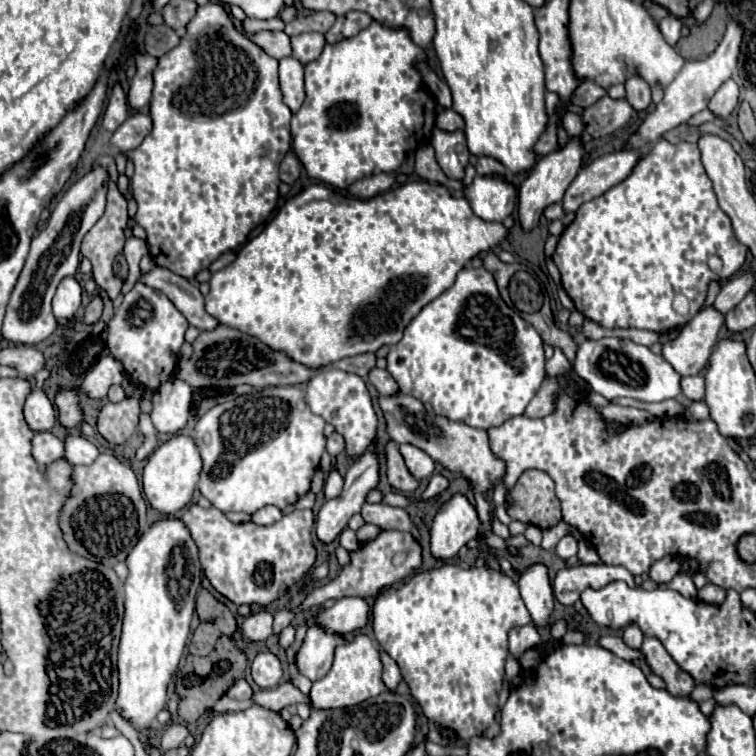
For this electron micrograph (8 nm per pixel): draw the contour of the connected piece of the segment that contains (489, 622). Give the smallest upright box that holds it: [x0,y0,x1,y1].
[370,563,530,741]

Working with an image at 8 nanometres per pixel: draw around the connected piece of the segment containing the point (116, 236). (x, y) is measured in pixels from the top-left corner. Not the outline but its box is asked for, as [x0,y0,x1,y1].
[82,181,128,299]

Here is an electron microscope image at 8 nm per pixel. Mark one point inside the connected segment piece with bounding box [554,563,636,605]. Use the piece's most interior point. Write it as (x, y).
(570, 582)

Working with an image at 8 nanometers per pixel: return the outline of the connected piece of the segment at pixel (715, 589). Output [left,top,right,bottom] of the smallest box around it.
[698,583,726,605]

